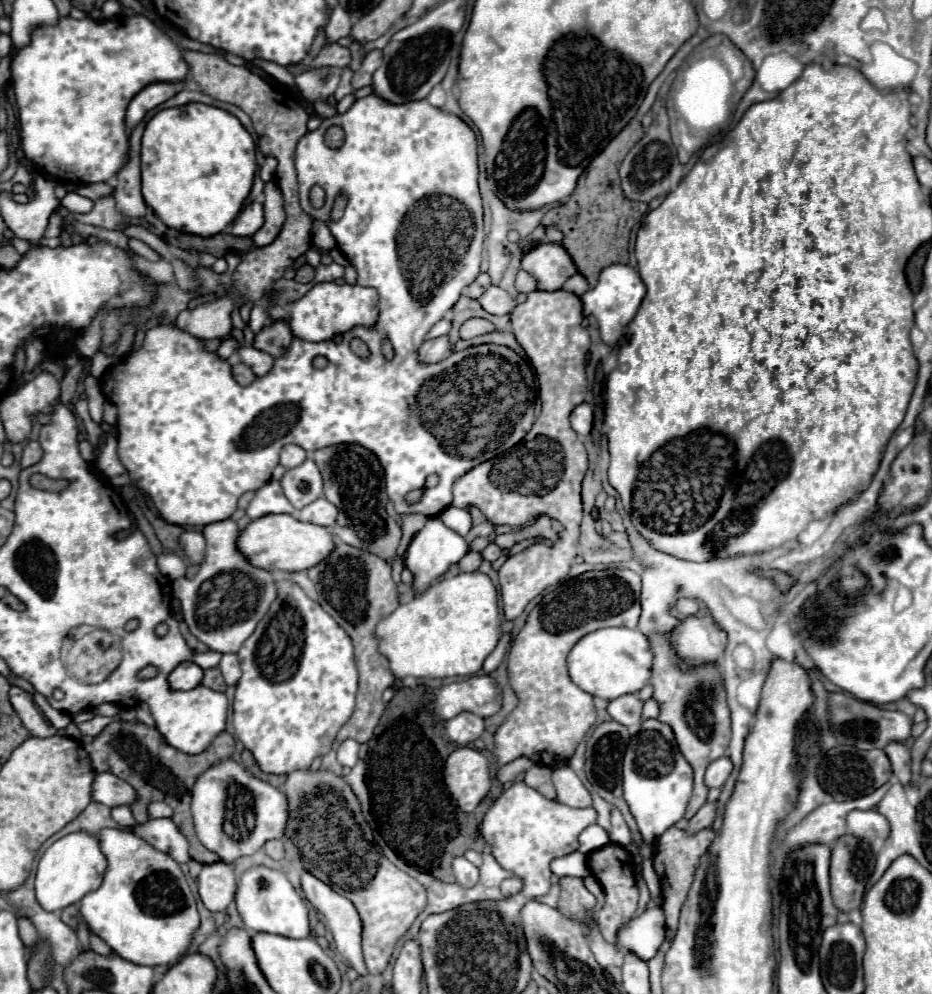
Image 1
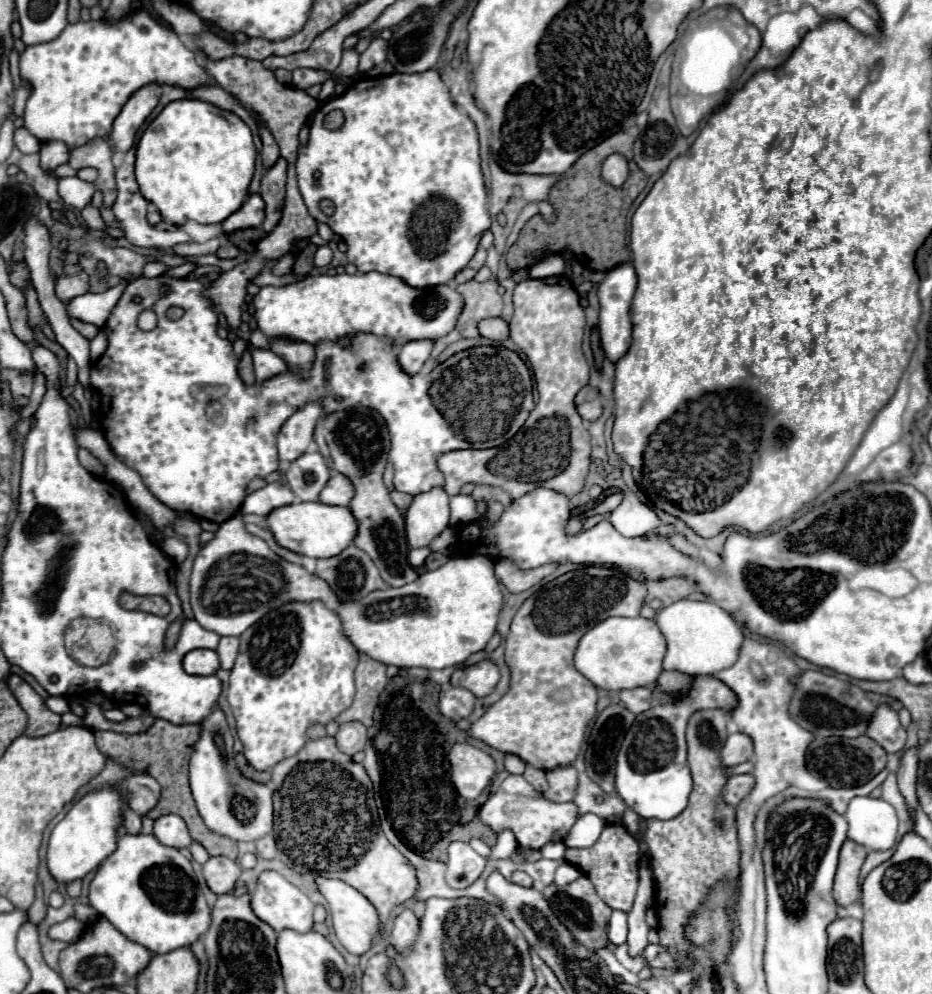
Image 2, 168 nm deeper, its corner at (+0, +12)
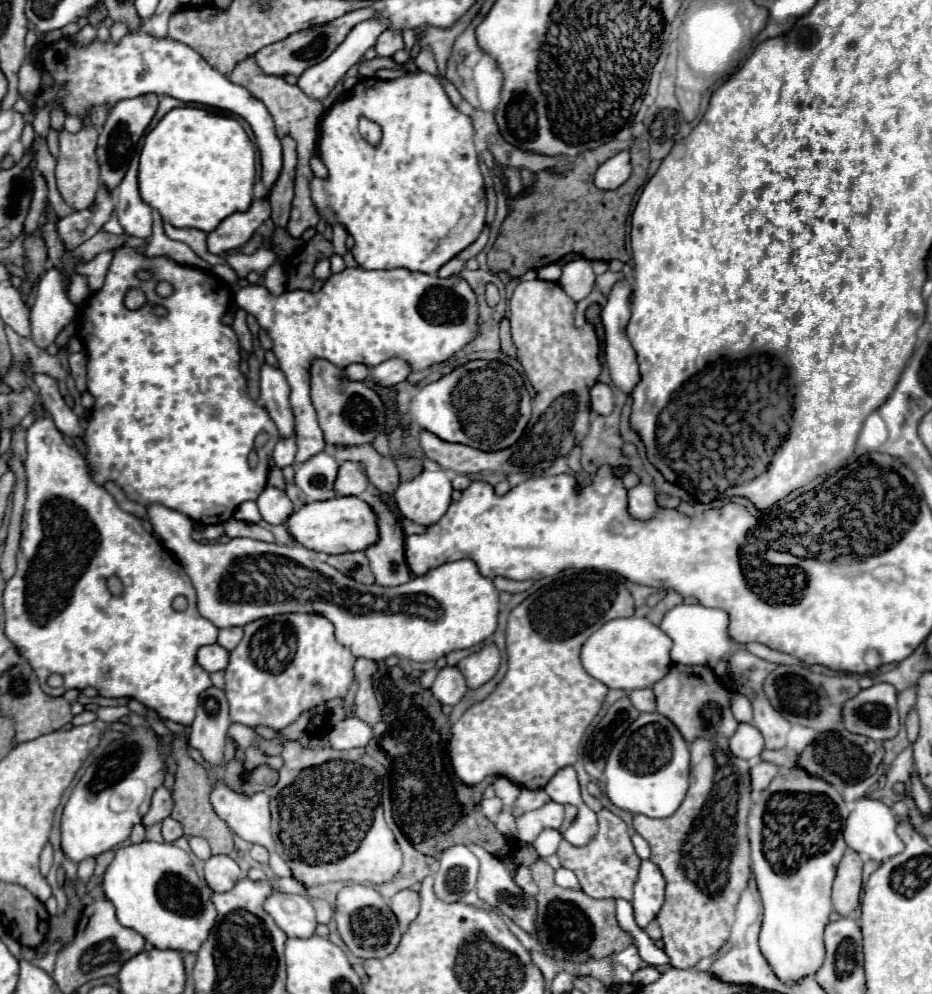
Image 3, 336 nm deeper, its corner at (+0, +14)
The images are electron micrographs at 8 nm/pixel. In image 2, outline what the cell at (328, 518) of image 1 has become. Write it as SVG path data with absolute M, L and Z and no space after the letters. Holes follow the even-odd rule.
M332 474L326 488L322 488L318 502L330 504L330 506L348 506L352 496L354 496L354 488L350 480L346 480L346 476L342 474Z

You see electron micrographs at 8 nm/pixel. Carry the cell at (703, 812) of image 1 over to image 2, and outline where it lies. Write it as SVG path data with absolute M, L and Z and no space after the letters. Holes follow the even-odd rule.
M742 774L742 776L730 776L728 782L724 784L722 790L722 802L736 806L754 786L754 778L752 774Z

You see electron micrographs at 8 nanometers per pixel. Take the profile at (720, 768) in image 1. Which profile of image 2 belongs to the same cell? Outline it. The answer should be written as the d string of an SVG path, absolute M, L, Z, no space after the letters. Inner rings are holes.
M732 734L720 750L722 766L736 766L752 758L752 740L744 734Z

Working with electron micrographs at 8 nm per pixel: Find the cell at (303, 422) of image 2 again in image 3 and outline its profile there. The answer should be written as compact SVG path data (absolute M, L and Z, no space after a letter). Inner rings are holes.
M294 436L286 438L286 440L278 440L278 444L274 448L274 454L272 454L274 466L276 468L284 468L284 466L294 464L294 454L296 454L296 440L294 440Z

